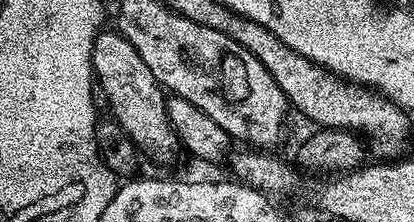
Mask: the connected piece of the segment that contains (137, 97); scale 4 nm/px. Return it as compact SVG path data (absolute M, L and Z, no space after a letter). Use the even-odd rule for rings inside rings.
M103 29L98 37L94 39L94 51L90 53L90 65L92 67L93 77L104 88L108 95L109 113L113 121L124 128L124 132L143 155L151 154L158 162L170 162L174 158L174 153L179 153L180 143L173 124L168 120L168 108L166 107L167 91L162 89L162 85L152 76L152 71L148 69L148 64L140 60L140 52L132 48L132 44L117 29Z

